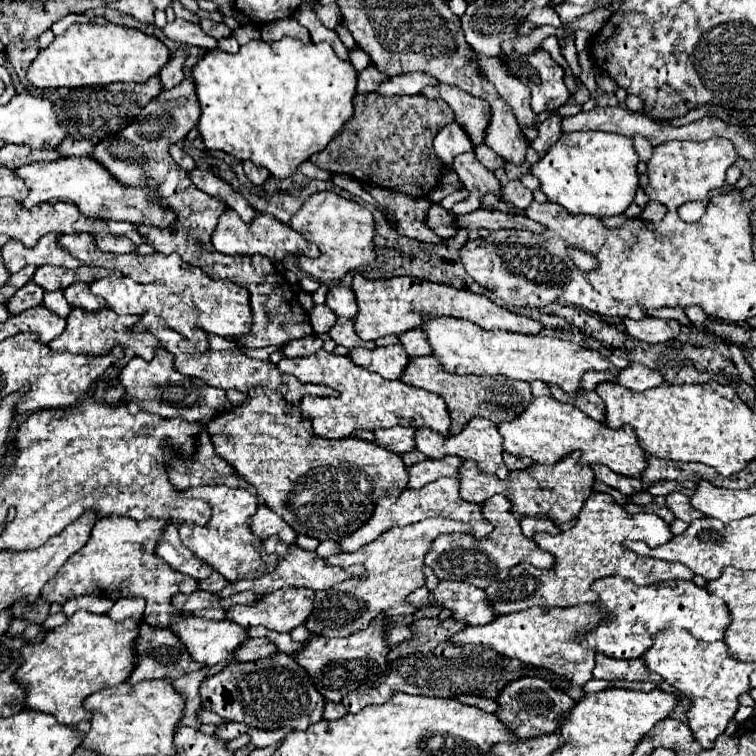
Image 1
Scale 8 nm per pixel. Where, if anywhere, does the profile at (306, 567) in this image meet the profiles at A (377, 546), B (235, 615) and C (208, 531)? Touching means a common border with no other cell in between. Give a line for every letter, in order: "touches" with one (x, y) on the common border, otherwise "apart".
A: touches (345, 579)
B: touches (287, 587)
C: touches (265, 573)

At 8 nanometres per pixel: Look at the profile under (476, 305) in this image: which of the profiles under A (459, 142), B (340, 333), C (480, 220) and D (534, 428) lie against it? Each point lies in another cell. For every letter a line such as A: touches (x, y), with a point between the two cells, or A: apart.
A: apart
B: touches (357, 335)
C: apart
D: apart

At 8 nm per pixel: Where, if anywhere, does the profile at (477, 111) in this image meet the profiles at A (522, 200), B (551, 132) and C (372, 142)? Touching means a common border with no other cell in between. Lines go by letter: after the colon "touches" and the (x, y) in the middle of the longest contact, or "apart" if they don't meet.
A: apart
B: apart
C: touches (444, 101)

